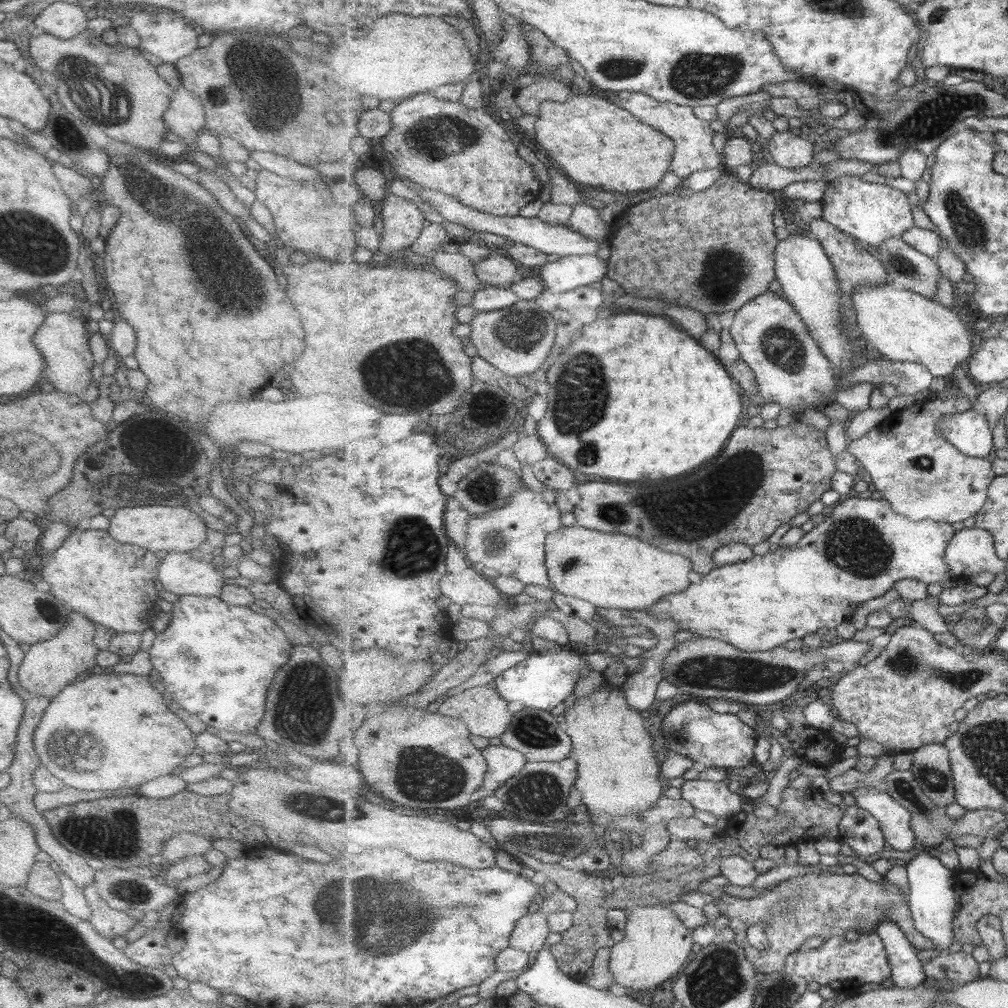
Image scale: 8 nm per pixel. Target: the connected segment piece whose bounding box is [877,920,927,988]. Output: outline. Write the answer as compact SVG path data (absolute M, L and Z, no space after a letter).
M884 920L878 927L891 965L891 980L898 988L921 988L927 978L924 963L917 956L918 949L907 938L904 930L894 920Z

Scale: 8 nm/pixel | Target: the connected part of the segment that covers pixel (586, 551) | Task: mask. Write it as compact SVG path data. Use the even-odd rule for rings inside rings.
M575 524L575 528L560 528L559 532L553 532L547 538L547 568L551 582L559 593L589 600L597 608L621 610L650 610L664 597L687 591L691 585L689 574L694 571L693 563L683 554L663 552L639 538L603 534L578 524Z

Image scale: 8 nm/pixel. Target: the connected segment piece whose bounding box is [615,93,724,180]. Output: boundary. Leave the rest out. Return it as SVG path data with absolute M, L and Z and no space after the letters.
M621 93L616 96L617 100L623 100L627 106L627 111L638 117L644 124L649 124L659 129L663 134L670 136L676 146L674 160L670 170L676 174L677 177L687 179L695 172L701 170L713 170L724 166L721 159L723 154L719 154L713 146L713 136L715 131L709 126L710 122L707 120L699 120L693 114L693 108L673 104L670 102L657 101L655 98L643 93Z

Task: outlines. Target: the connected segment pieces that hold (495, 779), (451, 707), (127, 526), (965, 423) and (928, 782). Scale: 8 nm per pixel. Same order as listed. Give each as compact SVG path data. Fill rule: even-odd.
M503 744L491 745L482 749L482 753L488 762L488 771L482 788L493 792L521 772L528 761L525 754Z
M494 684L459 689L456 696L449 697L439 708L439 714L451 719L459 718L470 729L471 735L484 736L485 738L500 737L510 727L514 714L509 712L507 702L499 696Z
M139 505L116 508L106 530L121 544L135 544L149 552L159 550L195 554L195 548L206 540L206 523L181 505Z
M982 409L947 415L940 420L938 432L967 456L985 458L993 452L993 432L990 421Z
M930 744L913 752L910 769L921 788L939 807L956 802L956 784L949 749L944 744Z

